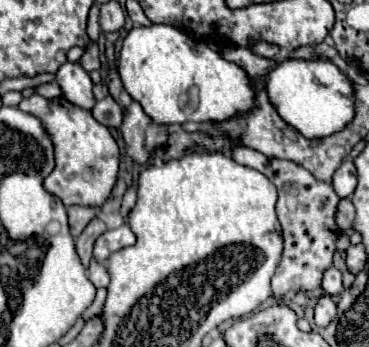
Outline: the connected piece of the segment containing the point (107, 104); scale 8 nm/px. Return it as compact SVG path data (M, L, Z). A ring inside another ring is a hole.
M106 96L104 100L96 102L96 108L92 108L92 116L100 120L100 124L108 128L120 128L124 118L124 106L118 104L112 96Z

